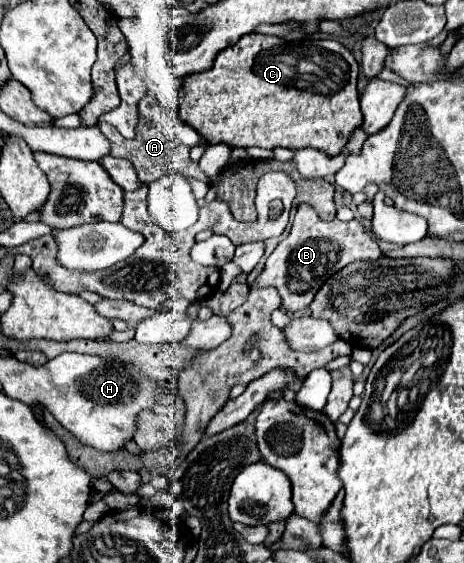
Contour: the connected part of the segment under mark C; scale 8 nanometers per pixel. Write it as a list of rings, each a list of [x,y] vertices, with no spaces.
[[[248,34],[242,36],[232,48],[220,52],[210,70],[184,80],[178,116],[196,128],[198,134],[208,140],[208,144],[224,142],[232,148],[314,148],[332,156],[340,154],[346,148],[352,132],[362,126],[356,78],[358,62],[338,40],[300,38],[286,42],[278,36]]]

